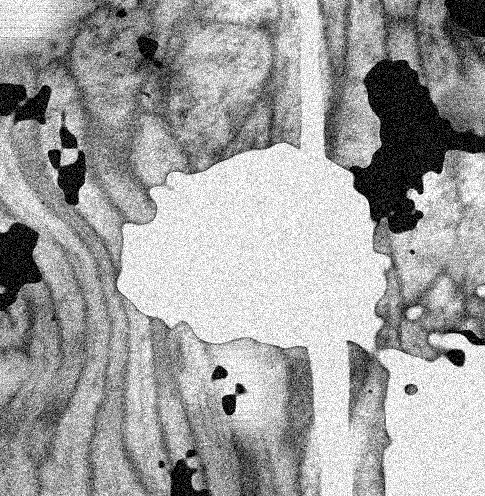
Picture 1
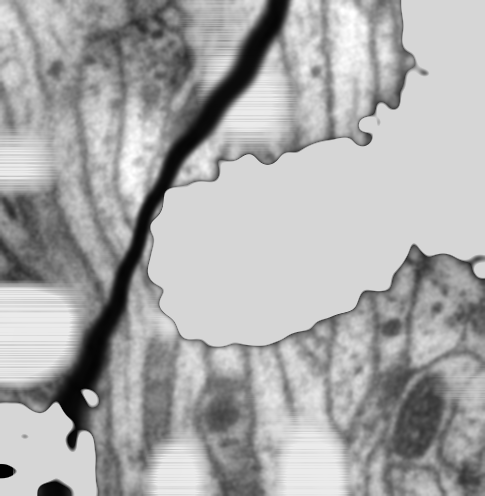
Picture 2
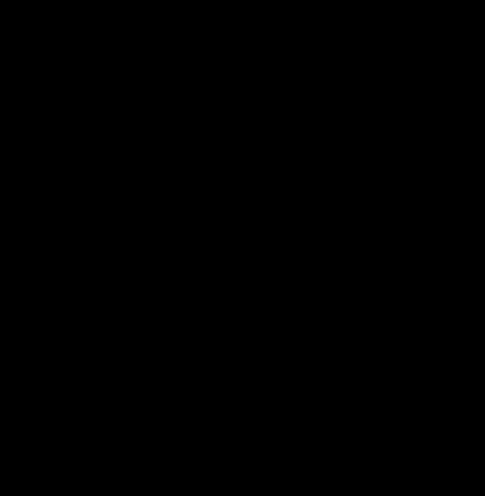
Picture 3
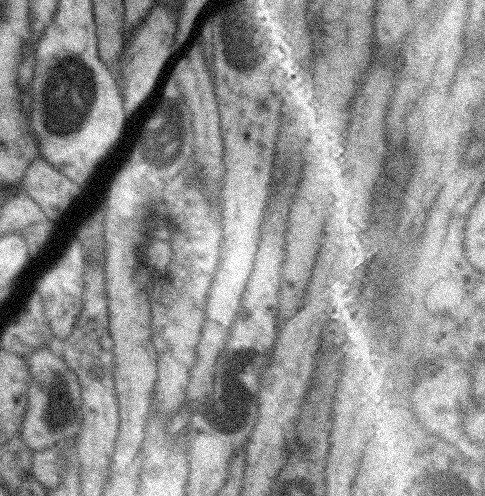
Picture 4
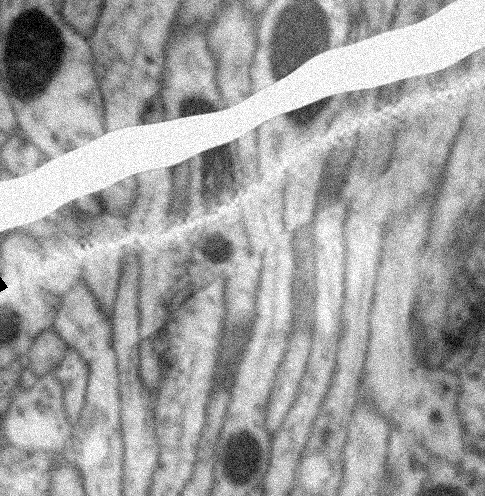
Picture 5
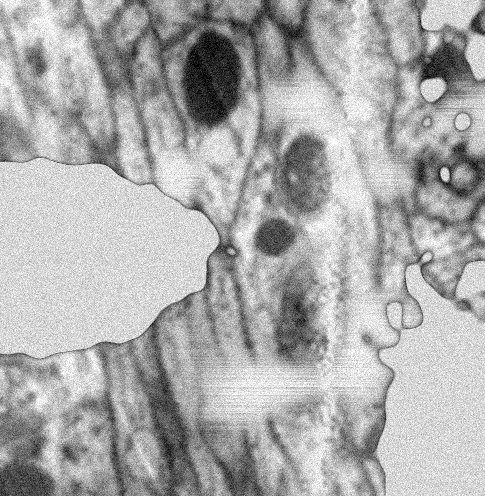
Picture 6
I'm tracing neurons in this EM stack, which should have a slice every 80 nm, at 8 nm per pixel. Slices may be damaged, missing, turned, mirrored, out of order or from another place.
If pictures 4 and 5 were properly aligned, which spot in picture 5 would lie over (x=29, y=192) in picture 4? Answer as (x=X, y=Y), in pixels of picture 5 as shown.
(x=1, y=164)

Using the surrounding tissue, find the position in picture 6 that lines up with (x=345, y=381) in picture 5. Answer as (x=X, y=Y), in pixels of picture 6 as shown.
(x=121, y=360)

